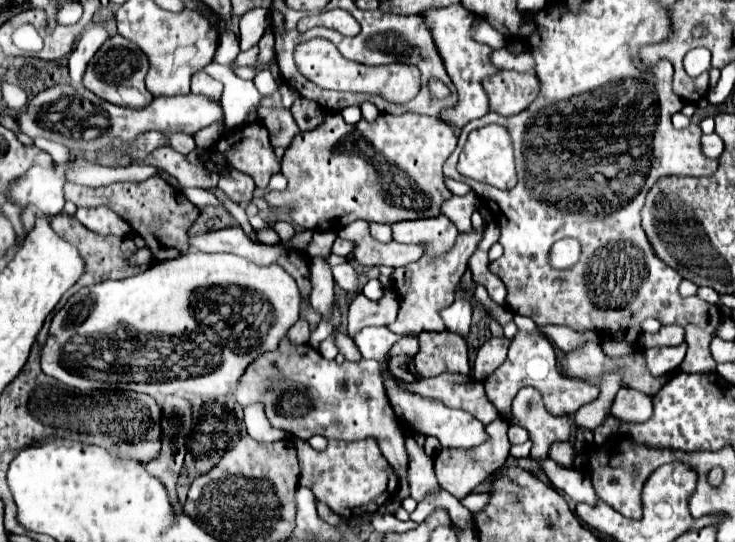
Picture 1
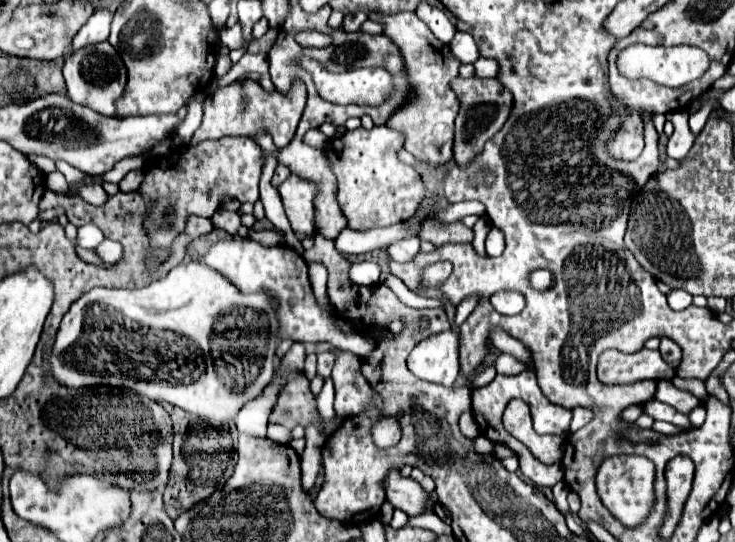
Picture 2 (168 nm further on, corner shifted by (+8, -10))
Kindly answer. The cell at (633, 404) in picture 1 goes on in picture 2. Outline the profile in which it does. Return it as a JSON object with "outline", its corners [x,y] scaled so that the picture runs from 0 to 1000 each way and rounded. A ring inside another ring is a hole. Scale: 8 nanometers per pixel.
{"outline":[[[782,753],[780,756],[780,775],[777,775],[777,797],[785,797],[790,786],[801,782],[801,775],[807,775],[807,760],[804,756]]]}

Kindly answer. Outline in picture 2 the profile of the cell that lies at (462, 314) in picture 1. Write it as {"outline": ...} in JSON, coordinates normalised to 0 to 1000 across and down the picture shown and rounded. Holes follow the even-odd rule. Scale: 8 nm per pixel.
{"outline":[[[605,609],[573,627],[556,653],[554,675],[573,701],[616,712],[624,690],[624,620]]]}

